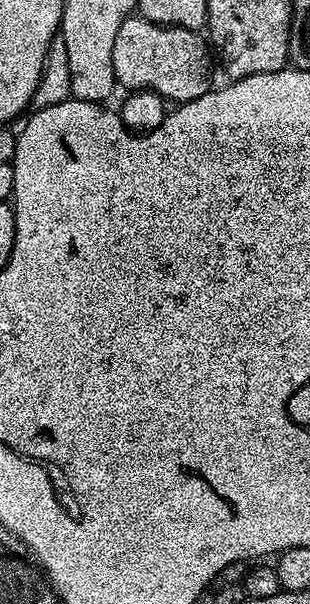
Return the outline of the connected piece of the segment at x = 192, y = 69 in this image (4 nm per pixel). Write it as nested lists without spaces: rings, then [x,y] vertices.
[[[130,16],[122,28],[118,28],[118,36],[114,39],[114,76],[117,83],[128,92],[152,90],[172,104],[198,100],[198,96],[207,94],[213,85],[212,66],[214,70],[209,43],[200,37],[195,30],[159,26],[145,18]]]

